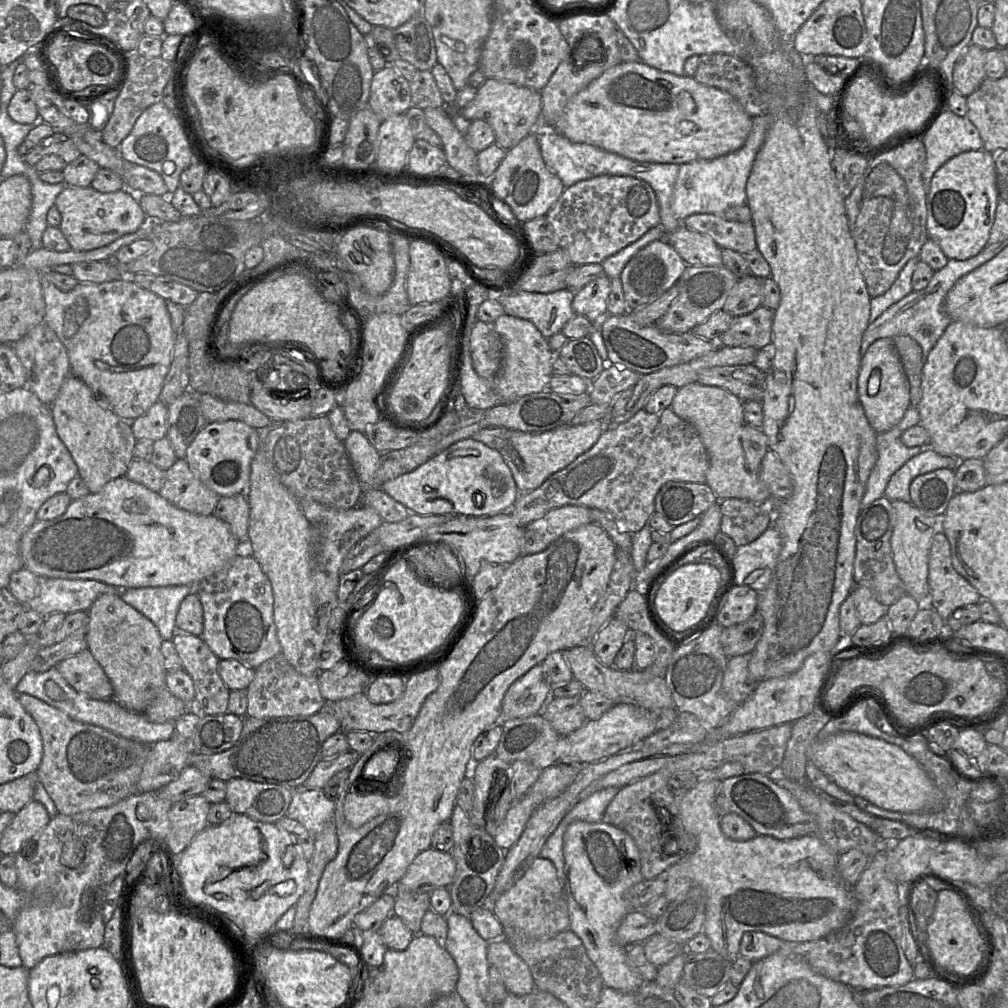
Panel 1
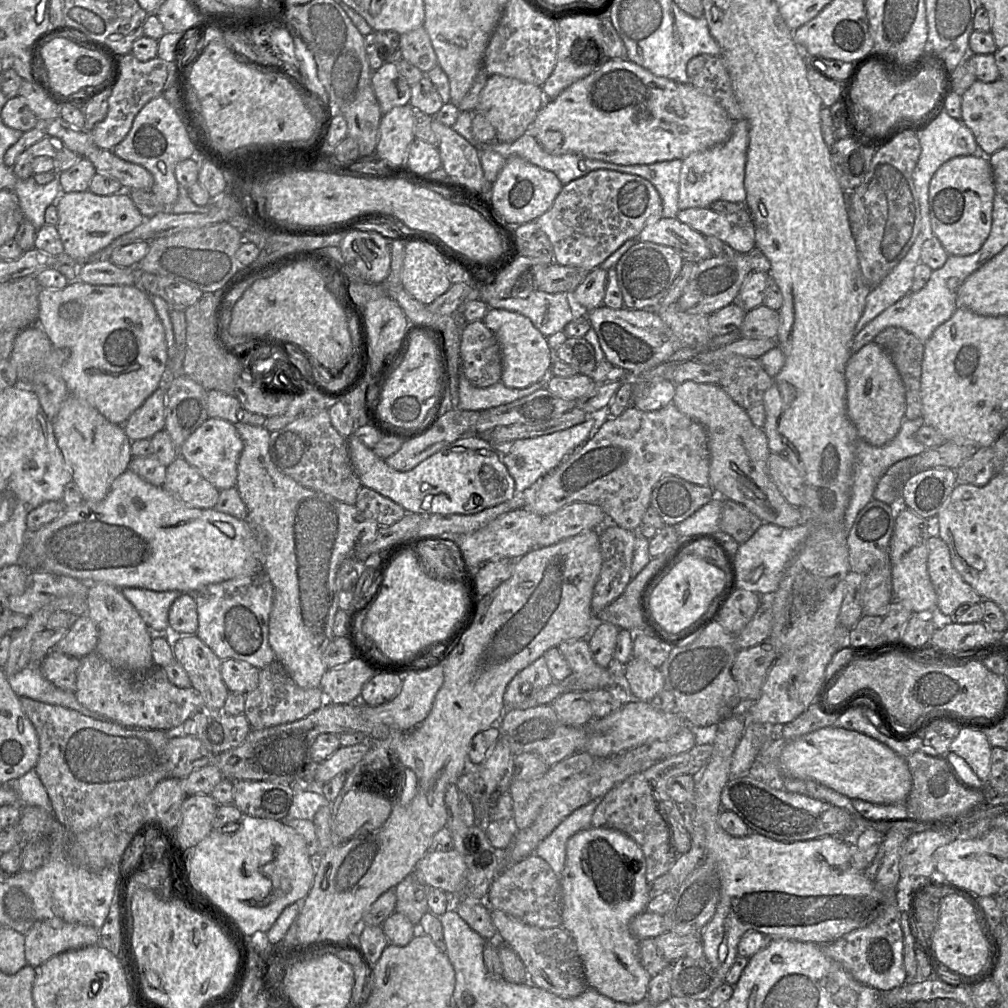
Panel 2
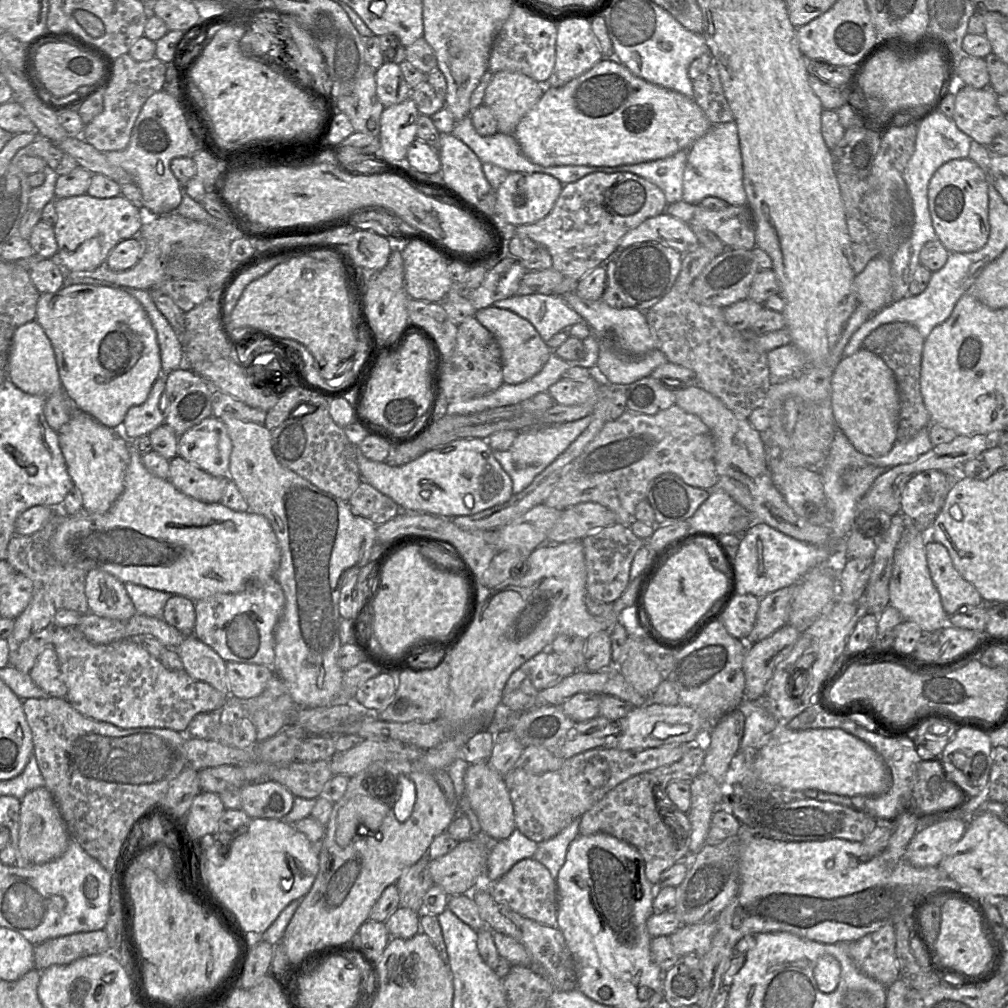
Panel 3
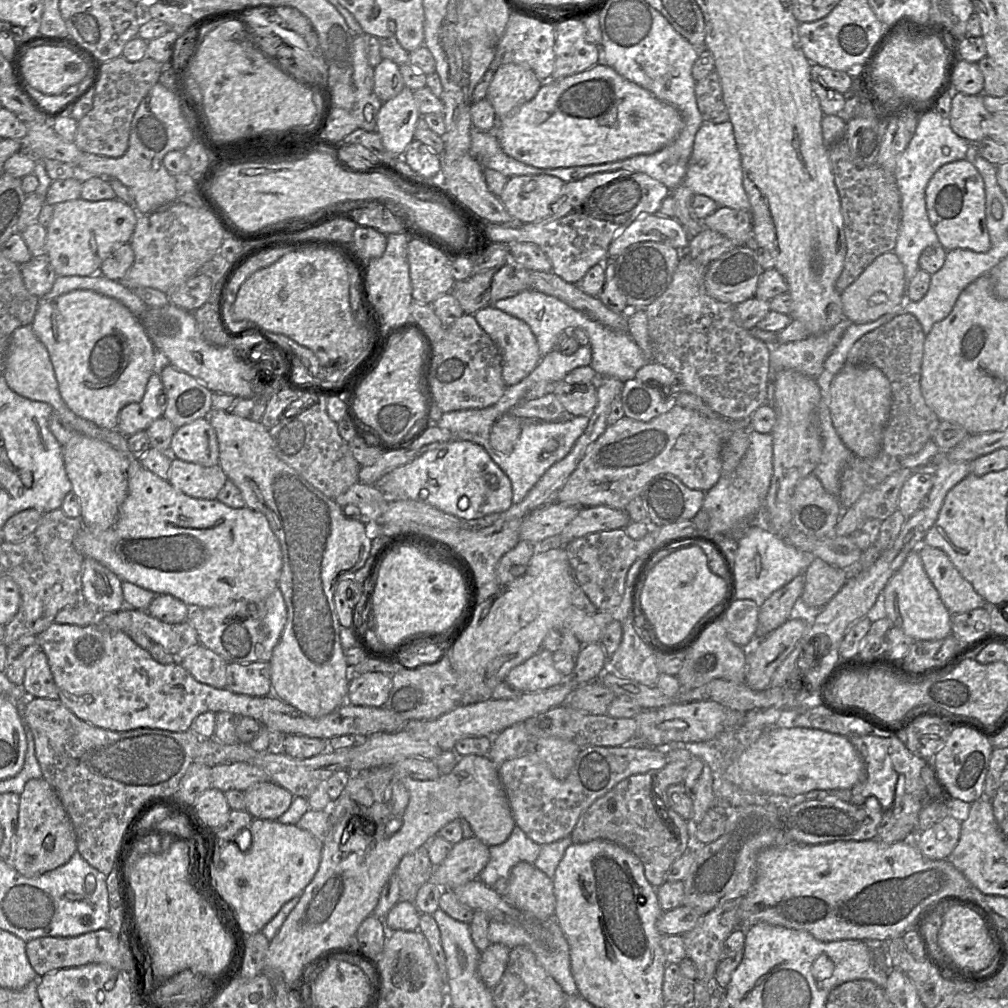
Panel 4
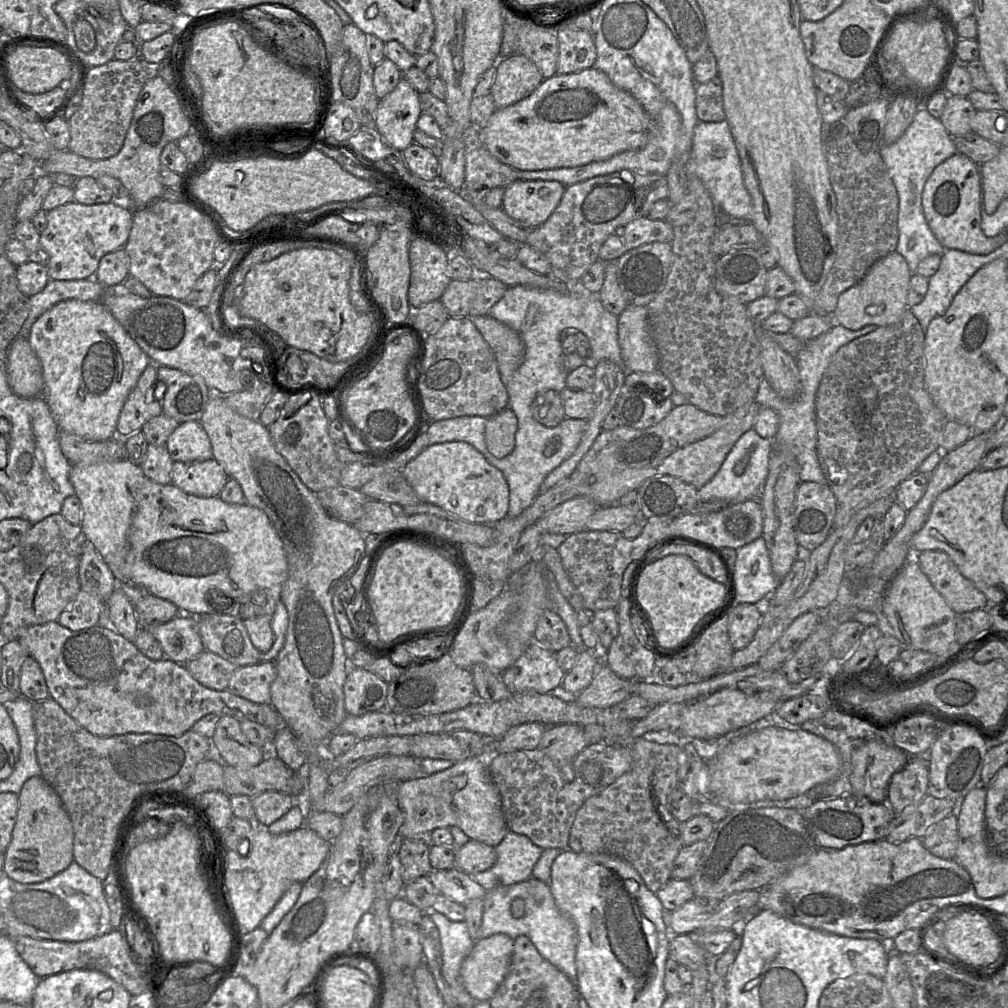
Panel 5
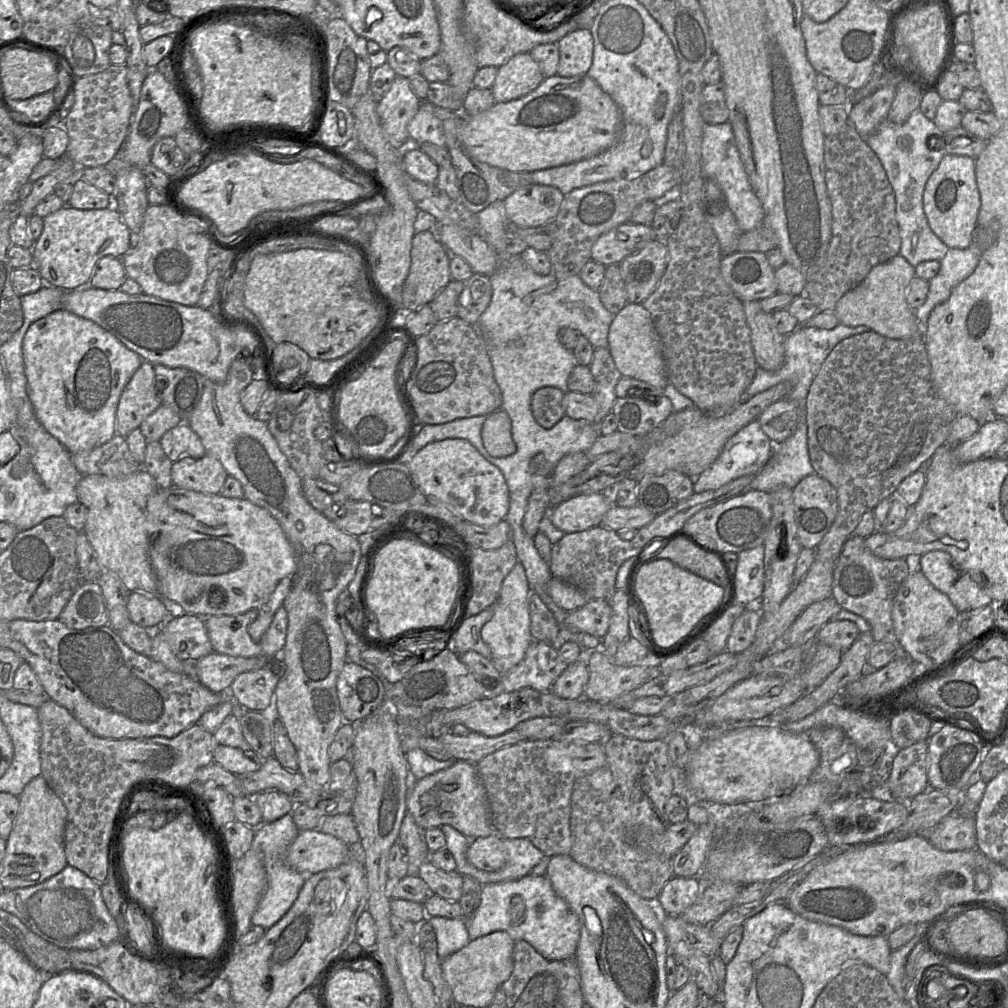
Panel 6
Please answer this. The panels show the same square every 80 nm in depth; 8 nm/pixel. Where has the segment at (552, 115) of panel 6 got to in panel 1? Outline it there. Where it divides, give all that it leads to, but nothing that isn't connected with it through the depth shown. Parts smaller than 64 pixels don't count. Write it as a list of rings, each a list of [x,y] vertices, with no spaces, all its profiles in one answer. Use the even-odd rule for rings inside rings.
[[[638,61],[622,62],[603,72],[568,102],[553,129],[571,142],[590,144],[634,161],[681,165],[737,151],[747,140],[752,118],[727,92]]]

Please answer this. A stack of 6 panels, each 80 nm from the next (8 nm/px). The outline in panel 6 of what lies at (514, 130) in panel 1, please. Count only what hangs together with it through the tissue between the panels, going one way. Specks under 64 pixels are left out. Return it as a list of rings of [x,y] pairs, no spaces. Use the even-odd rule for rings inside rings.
[[[519,53],[497,68],[490,88],[496,103],[504,103],[526,96],[535,90],[545,76],[529,53]]]

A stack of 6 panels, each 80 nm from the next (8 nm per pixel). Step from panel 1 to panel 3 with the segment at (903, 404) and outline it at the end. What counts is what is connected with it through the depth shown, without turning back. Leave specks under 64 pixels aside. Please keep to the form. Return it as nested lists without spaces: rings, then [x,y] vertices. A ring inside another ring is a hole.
[[[861,348],[840,361],[831,380],[831,406],[837,430],[845,434],[857,451],[868,456],[880,457],[891,450],[897,440],[899,392],[893,371],[879,356]]]

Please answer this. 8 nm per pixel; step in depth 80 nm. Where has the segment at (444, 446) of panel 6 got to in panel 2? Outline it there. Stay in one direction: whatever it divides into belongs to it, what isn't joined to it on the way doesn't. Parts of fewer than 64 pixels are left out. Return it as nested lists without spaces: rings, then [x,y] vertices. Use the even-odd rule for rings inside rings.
[[[354,435],[347,437],[347,446],[361,485],[391,499],[406,512],[471,515],[510,500],[515,495],[514,479],[484,435],[463,436],[408,471],[391,468]],[[470,497],[475,500],[476,507],[467,510],[464,505]]]

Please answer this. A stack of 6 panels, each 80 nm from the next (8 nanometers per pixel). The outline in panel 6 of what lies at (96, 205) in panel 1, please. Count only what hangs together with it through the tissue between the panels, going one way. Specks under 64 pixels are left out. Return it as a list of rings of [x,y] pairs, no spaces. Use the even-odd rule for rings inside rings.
[[[65,205],[43,218],[43,230],[32,248],[35,266],[44,284],[63,288],[66,291],[90,281],[98,261],[104,256],[121,258],[129,249],[130,231],[114,207],[81,210]]]

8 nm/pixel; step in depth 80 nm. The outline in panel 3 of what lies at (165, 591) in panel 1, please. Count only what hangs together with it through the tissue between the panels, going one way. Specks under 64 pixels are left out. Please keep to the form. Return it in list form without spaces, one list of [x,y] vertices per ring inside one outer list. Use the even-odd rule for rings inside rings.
[[[124,583],[124,588],[131,599],[136,612],[162,618],[162,613],[171,593],[147,588],[133,583]]]

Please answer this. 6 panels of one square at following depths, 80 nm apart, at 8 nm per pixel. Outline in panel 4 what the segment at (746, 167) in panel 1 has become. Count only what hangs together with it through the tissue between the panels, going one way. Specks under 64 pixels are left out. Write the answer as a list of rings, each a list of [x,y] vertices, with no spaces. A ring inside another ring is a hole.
[[[730,121],[702,123],[696,133],[692,154],[682,184],[686,185],[693,194],[701,194],[711,198],[718,206],[751,211],[749,198],[743,187],[741,155]]]

